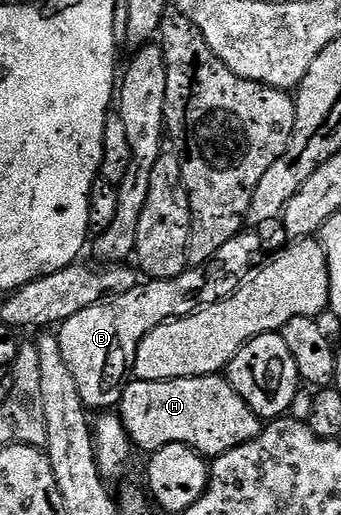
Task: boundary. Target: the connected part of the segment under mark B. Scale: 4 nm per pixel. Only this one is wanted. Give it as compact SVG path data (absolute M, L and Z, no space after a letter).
M248 234L236 236L231 238L231 242L226 242L223 250L219 250L219 254L212 260L190 267L179 274L179 278L146 279L138 283L135 290L127 290L127 294L87 306L87 310L79 310L75 318L63 321L56 338L63 350L63 359L75 374L79 398L85 403L86 409L116 409L120 405L123 390L131 379L139 342L143 342L143 338L151 334L155 326L178 317L190 316L232 295L254 271L253 255L256 252L255 237Z

